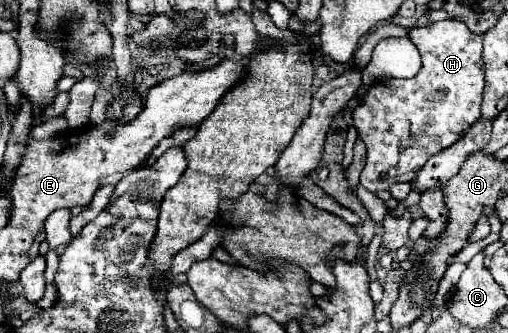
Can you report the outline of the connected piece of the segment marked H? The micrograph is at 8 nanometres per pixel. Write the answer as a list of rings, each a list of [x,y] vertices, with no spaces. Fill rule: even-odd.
[[[451,19],[413,29],[411,41],[421,53],[421,69],[413,79],[387,79],[371,85],[353,111],[353,127],[365,143],[367,159],[361,171],[361,185],[375,191],[389,191],[395,183],[405,183],[427,163],[427,159],[459,141],[463,133],[481,117],[485,69],[481,61],[483,37]]]

